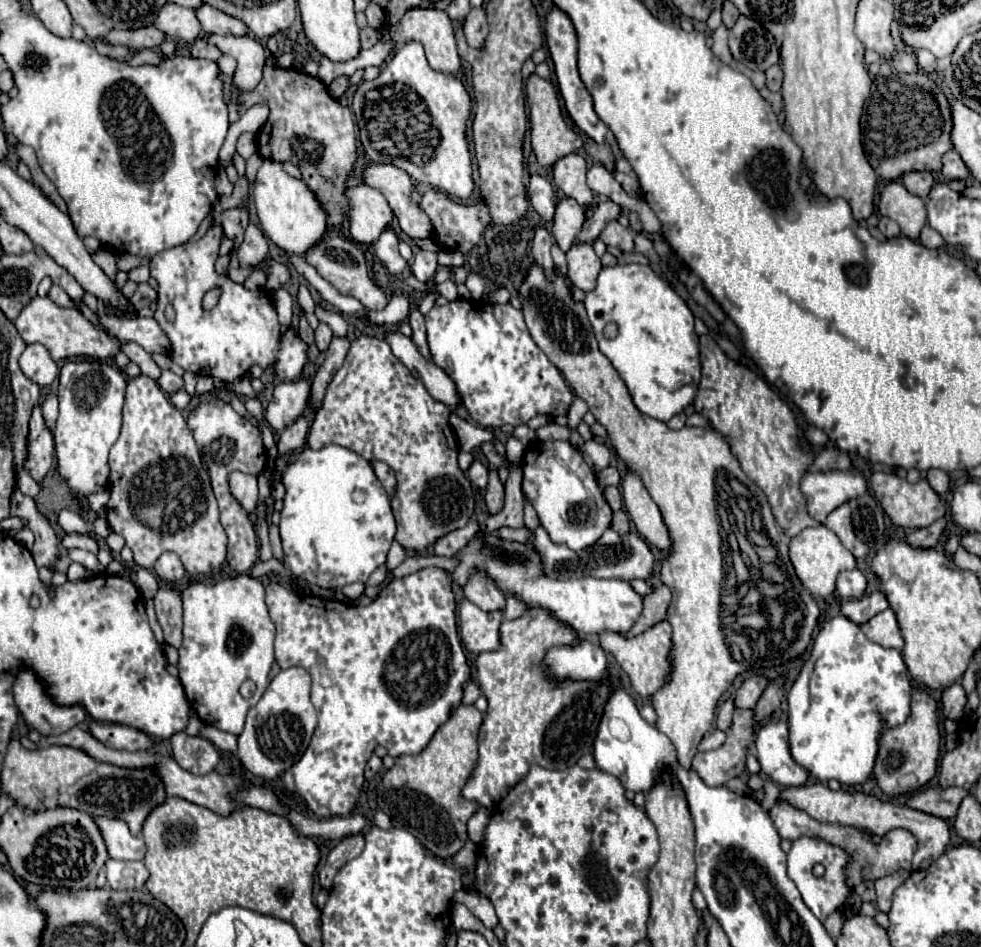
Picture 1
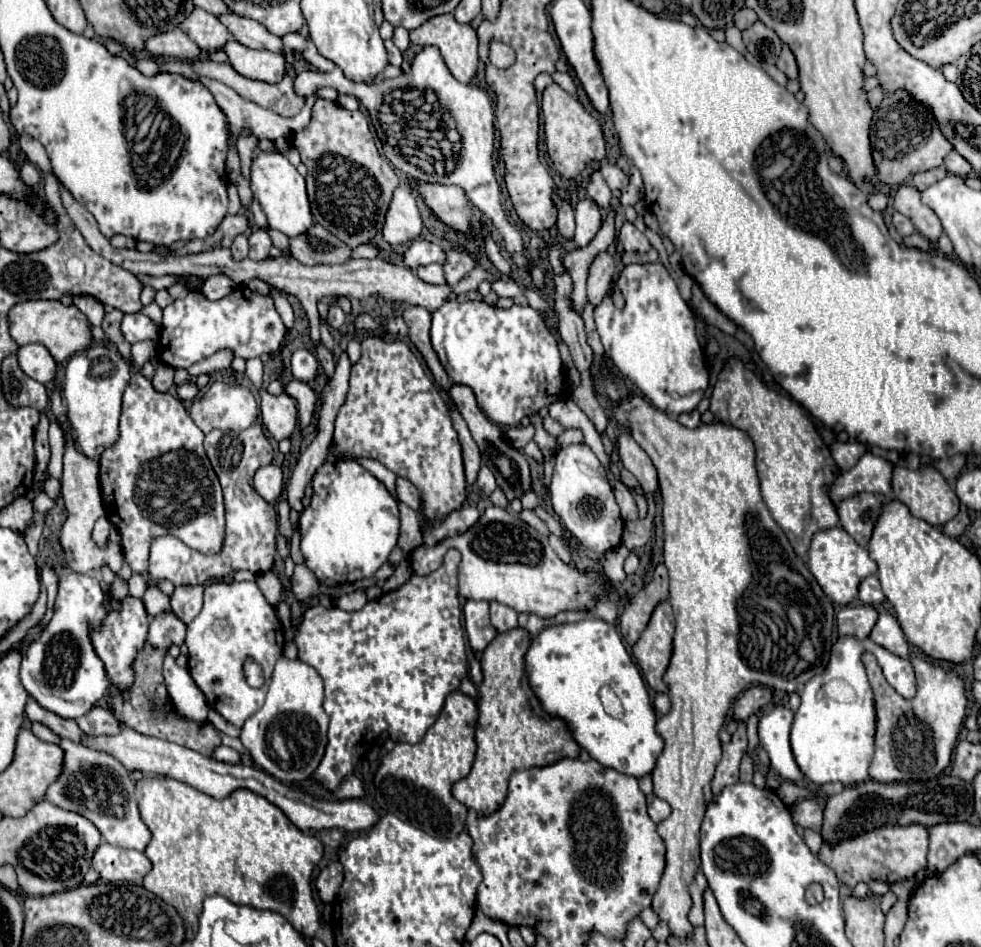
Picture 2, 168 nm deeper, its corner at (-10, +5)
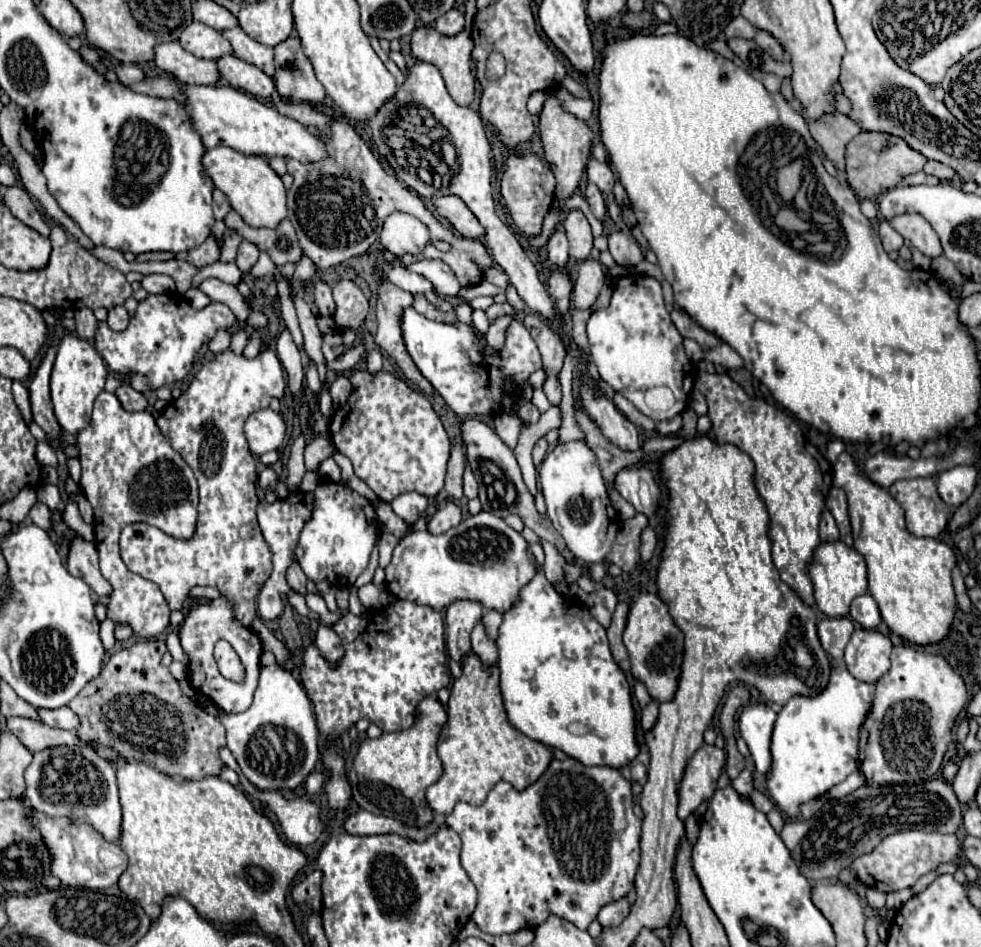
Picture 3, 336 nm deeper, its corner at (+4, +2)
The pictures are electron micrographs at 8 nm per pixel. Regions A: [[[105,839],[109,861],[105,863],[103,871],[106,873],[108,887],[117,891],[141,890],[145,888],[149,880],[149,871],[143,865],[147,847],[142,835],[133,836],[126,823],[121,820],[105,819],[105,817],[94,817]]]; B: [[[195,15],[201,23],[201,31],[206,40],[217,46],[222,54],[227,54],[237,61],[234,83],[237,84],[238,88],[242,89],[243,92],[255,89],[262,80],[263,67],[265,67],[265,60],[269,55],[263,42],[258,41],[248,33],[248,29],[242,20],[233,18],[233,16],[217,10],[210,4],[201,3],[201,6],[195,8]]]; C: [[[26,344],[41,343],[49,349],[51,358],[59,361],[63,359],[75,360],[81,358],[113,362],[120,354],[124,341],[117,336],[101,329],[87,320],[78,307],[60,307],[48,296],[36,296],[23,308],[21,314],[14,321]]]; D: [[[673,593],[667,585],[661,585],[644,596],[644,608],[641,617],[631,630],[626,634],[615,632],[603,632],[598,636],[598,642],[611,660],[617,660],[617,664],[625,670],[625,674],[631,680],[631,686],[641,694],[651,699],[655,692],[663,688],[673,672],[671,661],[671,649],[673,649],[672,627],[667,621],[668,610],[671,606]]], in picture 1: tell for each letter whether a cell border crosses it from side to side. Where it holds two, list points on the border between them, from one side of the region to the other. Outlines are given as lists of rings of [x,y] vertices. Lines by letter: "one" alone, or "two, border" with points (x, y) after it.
A: two, border (110, 859), (126, 860), (142, 861)
B: two, border (248, 34), (212, 33), (206, 37)
C: one
D: two, border (666, 620), (662, 619), (640, 633), (631, 636), (623, 635)

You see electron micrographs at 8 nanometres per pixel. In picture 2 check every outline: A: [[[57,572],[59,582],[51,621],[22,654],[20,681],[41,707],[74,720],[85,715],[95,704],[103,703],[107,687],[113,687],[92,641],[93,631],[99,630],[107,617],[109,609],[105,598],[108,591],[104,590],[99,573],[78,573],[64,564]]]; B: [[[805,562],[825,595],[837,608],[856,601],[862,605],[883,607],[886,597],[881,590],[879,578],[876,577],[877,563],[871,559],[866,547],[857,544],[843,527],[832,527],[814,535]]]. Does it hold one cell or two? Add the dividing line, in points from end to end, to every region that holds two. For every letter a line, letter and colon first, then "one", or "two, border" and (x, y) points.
A: one
B: two, border (875, 574), (870, 574), (859, 584), (857, 600)

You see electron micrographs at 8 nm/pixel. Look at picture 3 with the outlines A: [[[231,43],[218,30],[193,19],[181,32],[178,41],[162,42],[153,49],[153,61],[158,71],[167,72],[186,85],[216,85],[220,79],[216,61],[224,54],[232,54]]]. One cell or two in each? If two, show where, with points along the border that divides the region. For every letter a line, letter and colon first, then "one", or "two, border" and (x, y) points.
A: two, border (178, 41), (185, 49), (197, 57), (215, 61)

